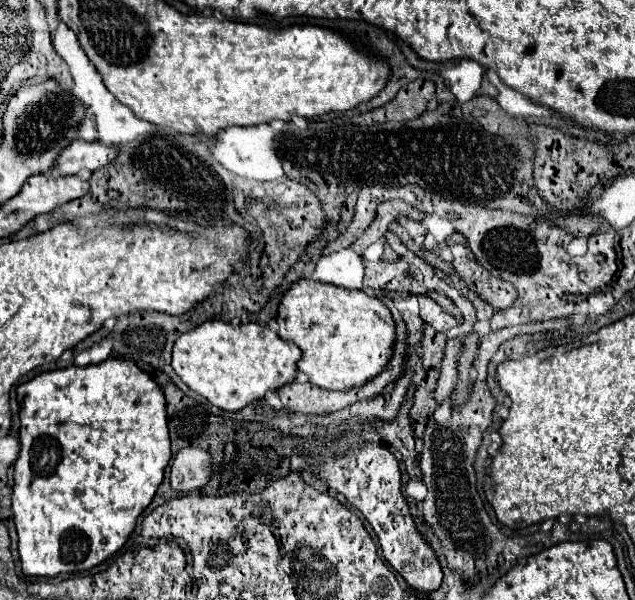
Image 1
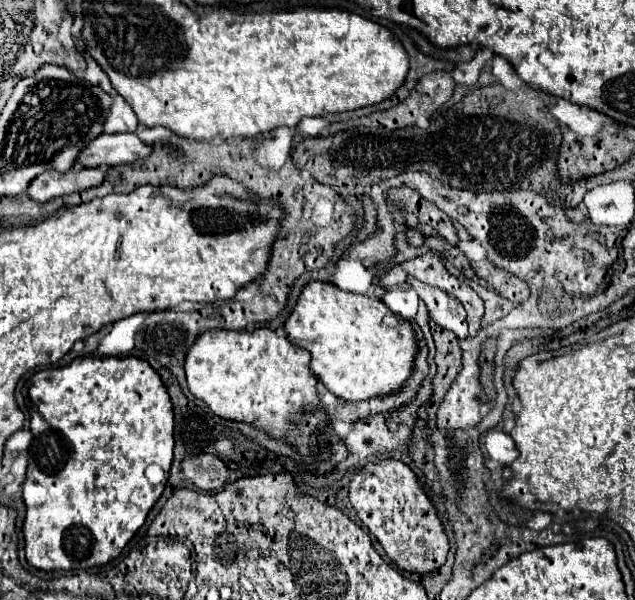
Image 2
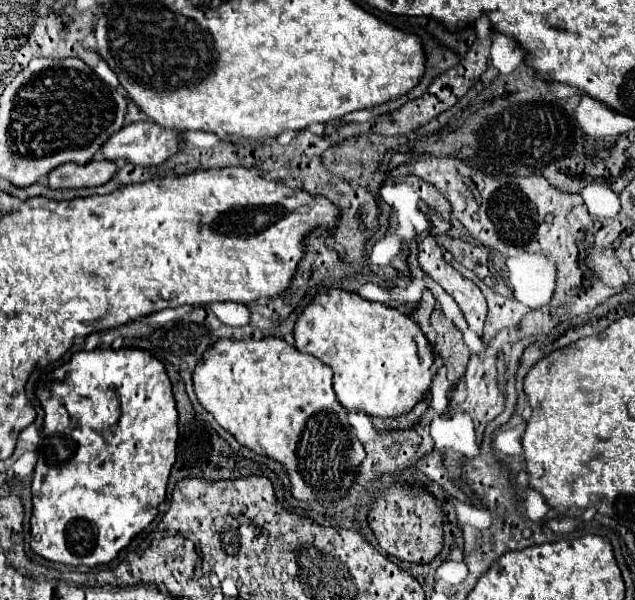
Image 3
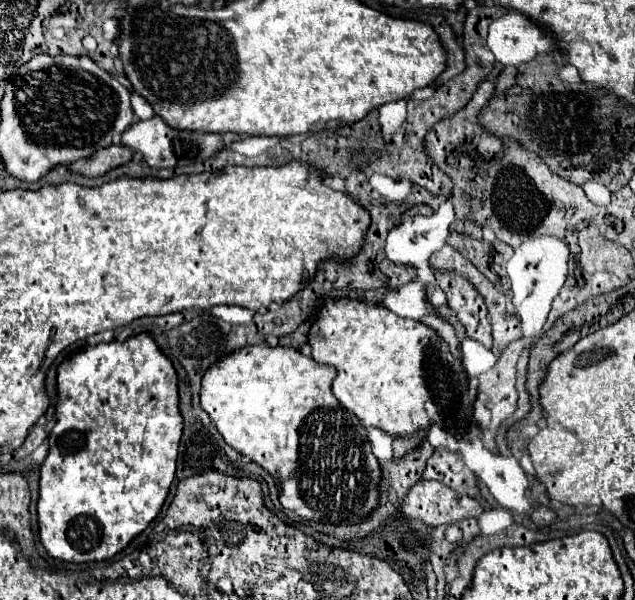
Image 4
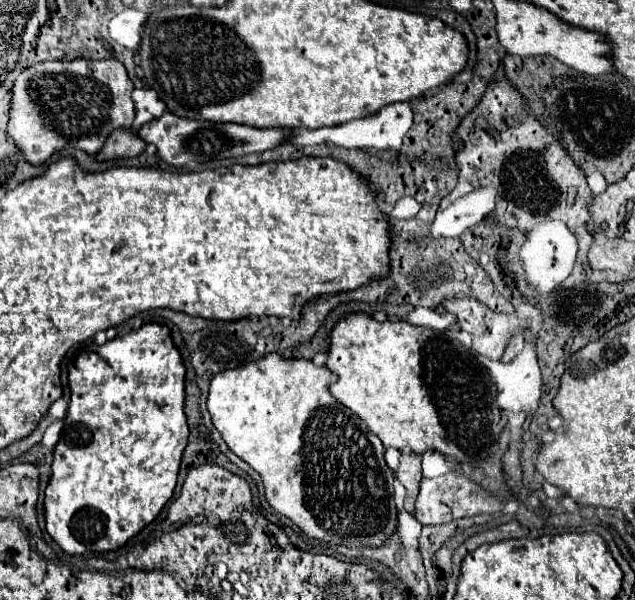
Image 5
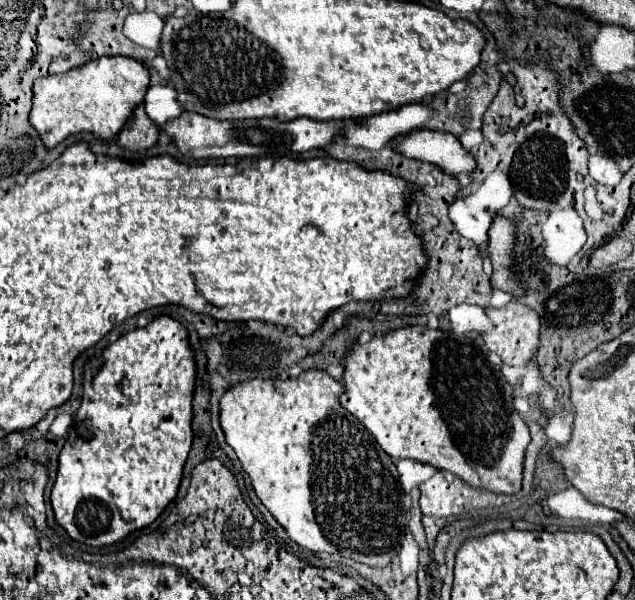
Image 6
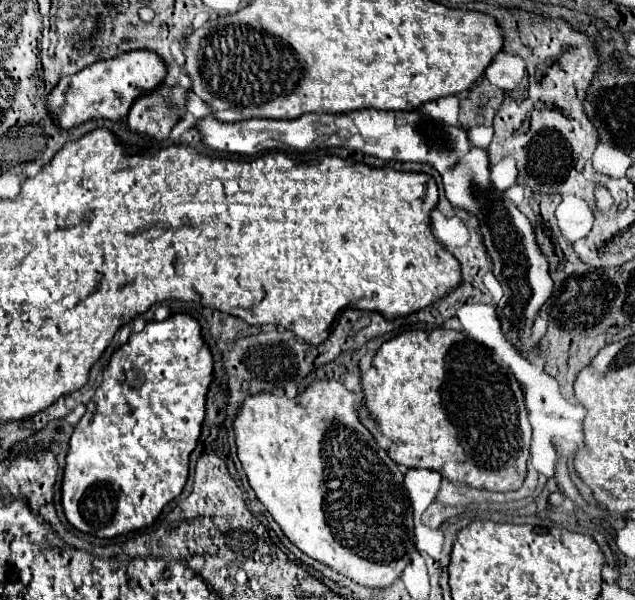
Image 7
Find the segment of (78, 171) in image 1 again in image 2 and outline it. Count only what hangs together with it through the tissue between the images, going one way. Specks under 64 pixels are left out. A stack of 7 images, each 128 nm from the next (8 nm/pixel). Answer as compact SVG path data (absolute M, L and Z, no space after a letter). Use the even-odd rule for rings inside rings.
M100 134L84 148L84 152L80 152L76 164L84 168L110 168L140 160L148 154L150 148L136 134Z

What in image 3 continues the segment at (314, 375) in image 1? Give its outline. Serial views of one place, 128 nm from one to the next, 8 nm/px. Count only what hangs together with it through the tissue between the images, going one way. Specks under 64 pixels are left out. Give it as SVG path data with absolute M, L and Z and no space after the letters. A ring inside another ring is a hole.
M320 288L312 302L298 314L294 324L294 340L300 352L308 352L320 358L324 364L334 370L334 392L344 408L356 408L366 414L376 414L382 418L400 416L414 408L416 400L432 386L432 354L424 332L418 324L400 314L396 308L390 308L380 302L368 302L354 292L340 288Z

